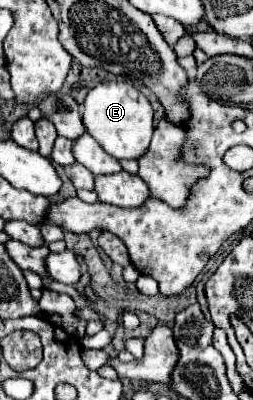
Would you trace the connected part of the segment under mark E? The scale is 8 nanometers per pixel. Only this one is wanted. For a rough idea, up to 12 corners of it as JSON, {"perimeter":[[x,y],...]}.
{"perimeter":[[101,82],[83,124],[117,160],[139,160],[153,108],[127,82]]}

